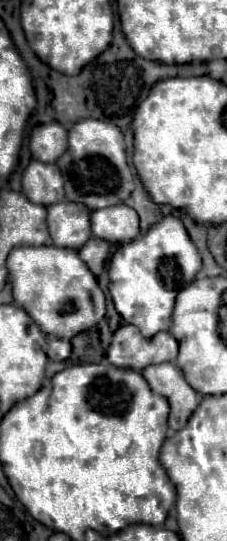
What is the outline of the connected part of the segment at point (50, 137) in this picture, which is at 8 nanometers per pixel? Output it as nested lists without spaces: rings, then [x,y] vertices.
[[[49,122],[33,128],[29,150],[35,160],[57,162],[61,152],[65,152],[67,130],[59,122]]]

